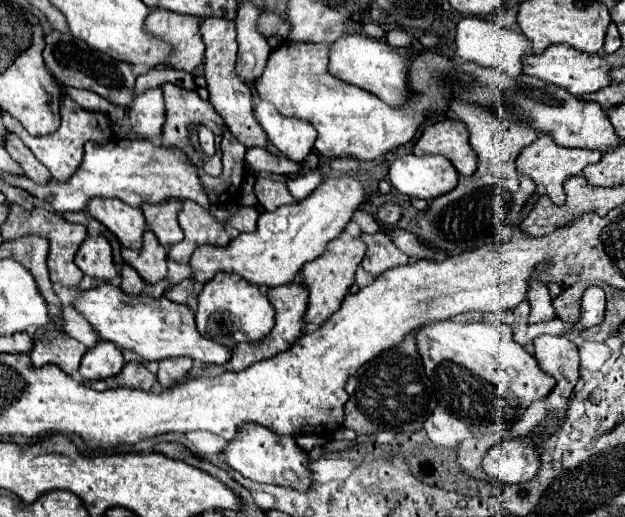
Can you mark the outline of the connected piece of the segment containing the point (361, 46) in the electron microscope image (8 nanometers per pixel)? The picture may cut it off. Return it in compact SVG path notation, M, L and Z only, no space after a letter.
M342 35L338 41L330 45L330 63L328 73L346 83L358 85L370 93L374 93L384 103L396 107L406 105L410 101L410 91L406 87L406 57L392 49L386 41L376 41L364 35Z

